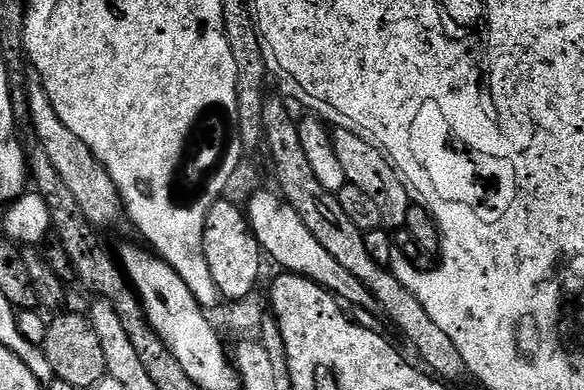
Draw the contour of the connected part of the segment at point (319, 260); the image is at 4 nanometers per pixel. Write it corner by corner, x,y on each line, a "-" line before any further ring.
255,192
248,202
248,220
250,232
256,235
256,239
262,245
263,254
269,260
271,257
279,265
279,270
295,273
316,282
321,289
328,290
339,302
347,306
355,305
366,313
379,312
376,299
370,294
368,287
364,287
364,283
360,283
360,279
356,279
352,271
340,267
340,263
336,263
336,259
332,259
332,255
328,255
328,251
324,251
324,247
316,243
316,235
312,235
308,227
304,227
304,219
300,219
300,215
296,215
292,206
283,201
277,192

